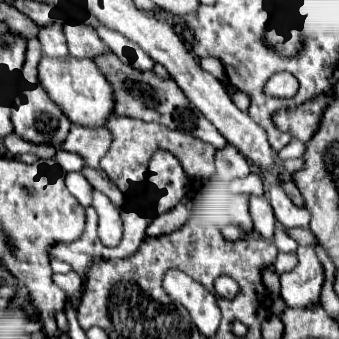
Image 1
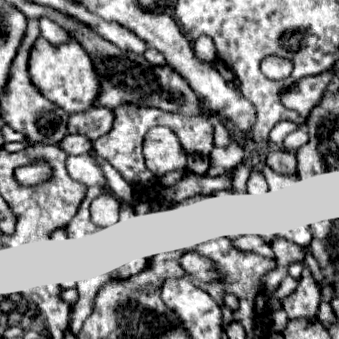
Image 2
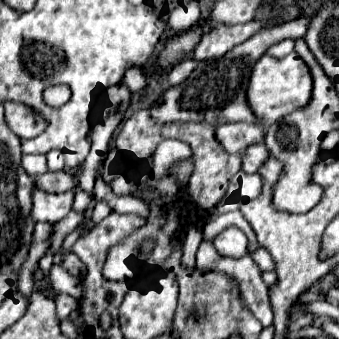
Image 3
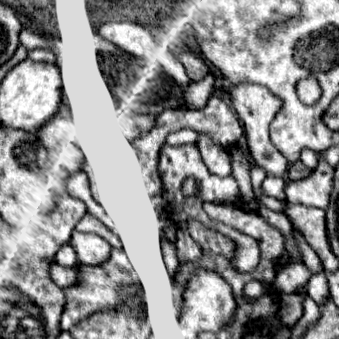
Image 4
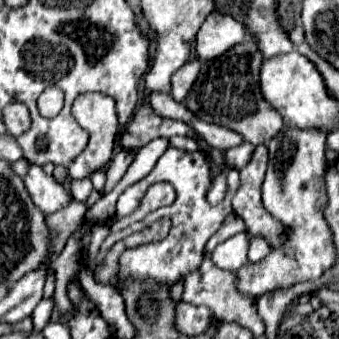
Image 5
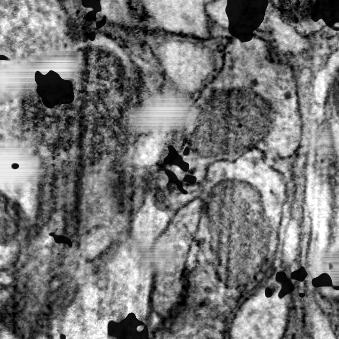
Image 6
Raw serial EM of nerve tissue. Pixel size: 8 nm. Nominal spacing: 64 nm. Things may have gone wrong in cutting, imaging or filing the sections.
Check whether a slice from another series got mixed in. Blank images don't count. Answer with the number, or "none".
6

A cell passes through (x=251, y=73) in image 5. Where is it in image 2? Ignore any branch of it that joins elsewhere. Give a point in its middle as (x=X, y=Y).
(x=126, y=78)

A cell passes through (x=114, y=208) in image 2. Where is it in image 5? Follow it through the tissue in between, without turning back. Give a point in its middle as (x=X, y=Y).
(x=231, y=255)

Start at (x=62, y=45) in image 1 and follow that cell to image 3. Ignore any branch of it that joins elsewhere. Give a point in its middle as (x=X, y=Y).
(x=284, y=47)

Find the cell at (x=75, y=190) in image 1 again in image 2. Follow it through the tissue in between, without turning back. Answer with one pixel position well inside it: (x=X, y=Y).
(x=83, y=166)

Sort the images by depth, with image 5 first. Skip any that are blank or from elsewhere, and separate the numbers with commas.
5, 4, 3, 2, 1

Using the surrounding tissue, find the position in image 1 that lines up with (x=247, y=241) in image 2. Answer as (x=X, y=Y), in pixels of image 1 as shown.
(x=244, y=224)

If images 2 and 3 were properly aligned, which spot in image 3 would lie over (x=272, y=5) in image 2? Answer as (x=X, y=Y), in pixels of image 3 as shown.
(x=62, y=27)

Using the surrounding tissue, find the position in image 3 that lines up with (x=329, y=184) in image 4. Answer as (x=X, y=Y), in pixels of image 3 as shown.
(x=32, y=193)

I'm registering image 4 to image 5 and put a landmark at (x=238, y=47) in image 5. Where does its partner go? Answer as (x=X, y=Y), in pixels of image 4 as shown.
(x=113, y=47)

